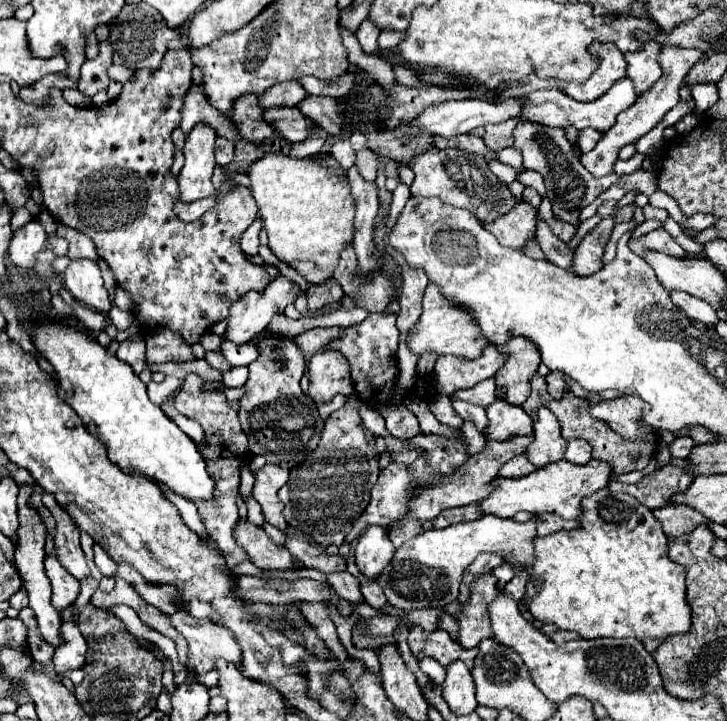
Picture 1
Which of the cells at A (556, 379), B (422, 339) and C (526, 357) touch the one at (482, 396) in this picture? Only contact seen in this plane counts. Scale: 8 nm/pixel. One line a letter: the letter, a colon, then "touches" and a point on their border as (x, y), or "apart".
A: apart
B: apart
C: touches (495, 383)

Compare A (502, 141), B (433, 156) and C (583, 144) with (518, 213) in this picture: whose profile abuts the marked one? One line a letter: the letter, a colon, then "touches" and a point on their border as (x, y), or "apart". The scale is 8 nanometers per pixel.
A: apart
B: touches (500, 215)
C: apart

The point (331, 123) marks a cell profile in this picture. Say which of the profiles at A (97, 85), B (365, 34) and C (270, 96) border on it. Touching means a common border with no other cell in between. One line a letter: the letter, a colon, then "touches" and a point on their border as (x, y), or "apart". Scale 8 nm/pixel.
A: apart
B: apart
C: touches (301, 99)

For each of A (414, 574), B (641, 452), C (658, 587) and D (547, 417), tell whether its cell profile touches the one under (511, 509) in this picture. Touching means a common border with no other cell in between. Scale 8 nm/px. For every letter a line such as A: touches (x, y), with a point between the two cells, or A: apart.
A: touches (496, 516)
B: touches (605, 462)
C: touches (586, 496)
D: touches (549, 463)

